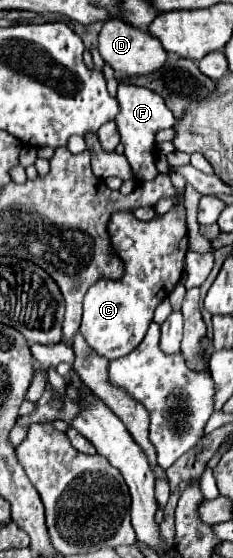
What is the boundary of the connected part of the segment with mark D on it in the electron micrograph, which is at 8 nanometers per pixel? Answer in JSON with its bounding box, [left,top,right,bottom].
[99,19,167,77]

